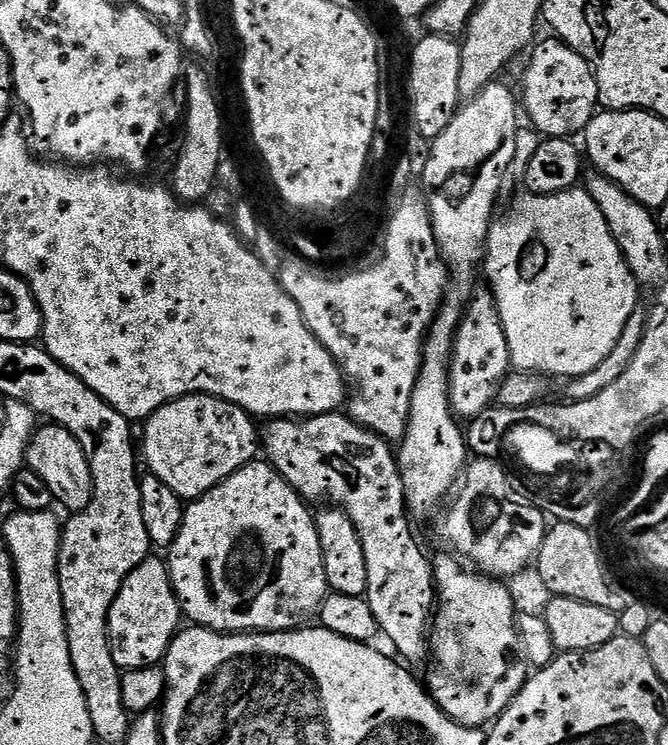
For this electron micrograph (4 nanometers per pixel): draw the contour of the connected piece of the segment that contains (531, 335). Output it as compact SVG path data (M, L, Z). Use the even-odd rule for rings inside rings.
M577 186L549 196L523 195L513 202L508 216L502 217L501 220L499 217L488 229L486 255L482 261L482 268L483 271L484 268L488 271L488 280L492 283L490 291L496 297L498 314L502 318L502 326L506 330L506 340L510 342L512 368L524 374L575 378L594 370L594 366L598 366L598 362L602 362L602 358L606 358L612 353L614 346L618 346L618 338L622 338L622 330L626 330L626 322L630 322L630 314L634 314L634 310L638 306L638 300L636 300L638 285L624 260L624 255L620 253L618 242L614 242L614 238L610 234L610 226L606 226L606 218L602 218L602 210L583 187Z

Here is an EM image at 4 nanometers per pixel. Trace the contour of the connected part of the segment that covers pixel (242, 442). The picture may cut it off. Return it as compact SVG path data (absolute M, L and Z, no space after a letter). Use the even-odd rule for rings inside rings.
M197 394L194 396L184 396L180 400L172 400L166 406L159 408L153 416L149 416L144 428L144 452L142 448L142 460L148 463L147 471L153 476L157 476L162 482L166 482L166 486L170 486L170 490L174 490L174 494L178 494L180 499L185 502L191 502L200 499L206 495L211 488L217 488L223 480L230 474L234 474L242 466L246 466L251 460L257 459L258 456L258 428L255 428L253 417L244 412L238 406L234 406L230 402L221 400L218 396L206 396Z

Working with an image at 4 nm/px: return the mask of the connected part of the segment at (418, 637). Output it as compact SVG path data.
M340 410L321 416L272 418L265 424L268 425L262 428L262 452L274 470L278 470L278 474L282 474L282 478L286 478L286 482L290 482L293 490L309 505L341 508L348 513L350 522L354 522L354 530L358 530L358 538L362 538L362 554L366 554L366 599L370 610L374 610L377 629L405 656L405 661L420 660L423 656L425 659L430 648L430 621L437 603L434 568L424 557L419 542L412 537L400 468L393 449L388 449L391 448L389 441L369 428L355 424L351 416Z

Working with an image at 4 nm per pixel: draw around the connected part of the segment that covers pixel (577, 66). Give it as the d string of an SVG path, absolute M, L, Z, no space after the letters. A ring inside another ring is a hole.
M541 39L531 49L532 57L524 72L522 108L523 111L524 108L528 111L528 116L532 119L533 126L541 132L541 137L572 138L575 137L575 132L576 135L583 133L598 111L596 75L589 64L563 40L551 39Z

